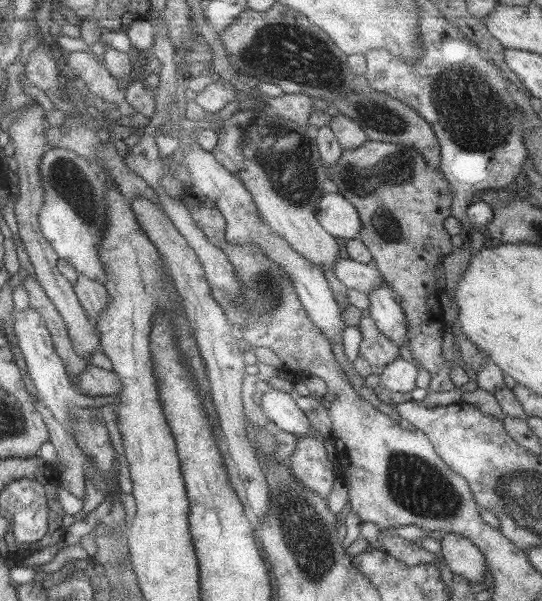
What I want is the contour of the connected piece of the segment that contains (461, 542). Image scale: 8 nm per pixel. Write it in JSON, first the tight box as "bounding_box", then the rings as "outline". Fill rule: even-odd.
{"bounding_box":[438,532,485,584],"outline":[[[454,532],[442,533],[438,540],[439,555],[456,578],[461,578],[469,584],[484,579],[485,561],[472,541]]]}

